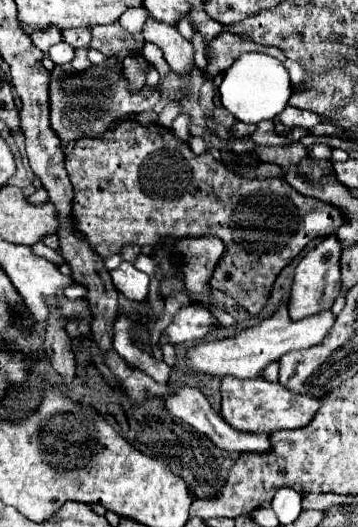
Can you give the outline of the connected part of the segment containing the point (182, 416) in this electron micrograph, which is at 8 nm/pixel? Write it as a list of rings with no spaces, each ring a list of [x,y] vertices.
[[[180,387],[176,389],[170,397],[164,397],[164,405],[170,411],[170,415],[174,415],[176,419],[184,421],[186,425],[192,425],[194,429],[198,429],[200,433],[206,433],[214,445],[220,445],[220,449],[228,449],[228,451],[238,451],[238,453],[264,453],[270,449],[270,441],[266,433],[242,433],[232,429],[230,425],[226,425],[226,421],[222,421],[222,417],[210,407],[208,399],[196,389],[196,387]]]

